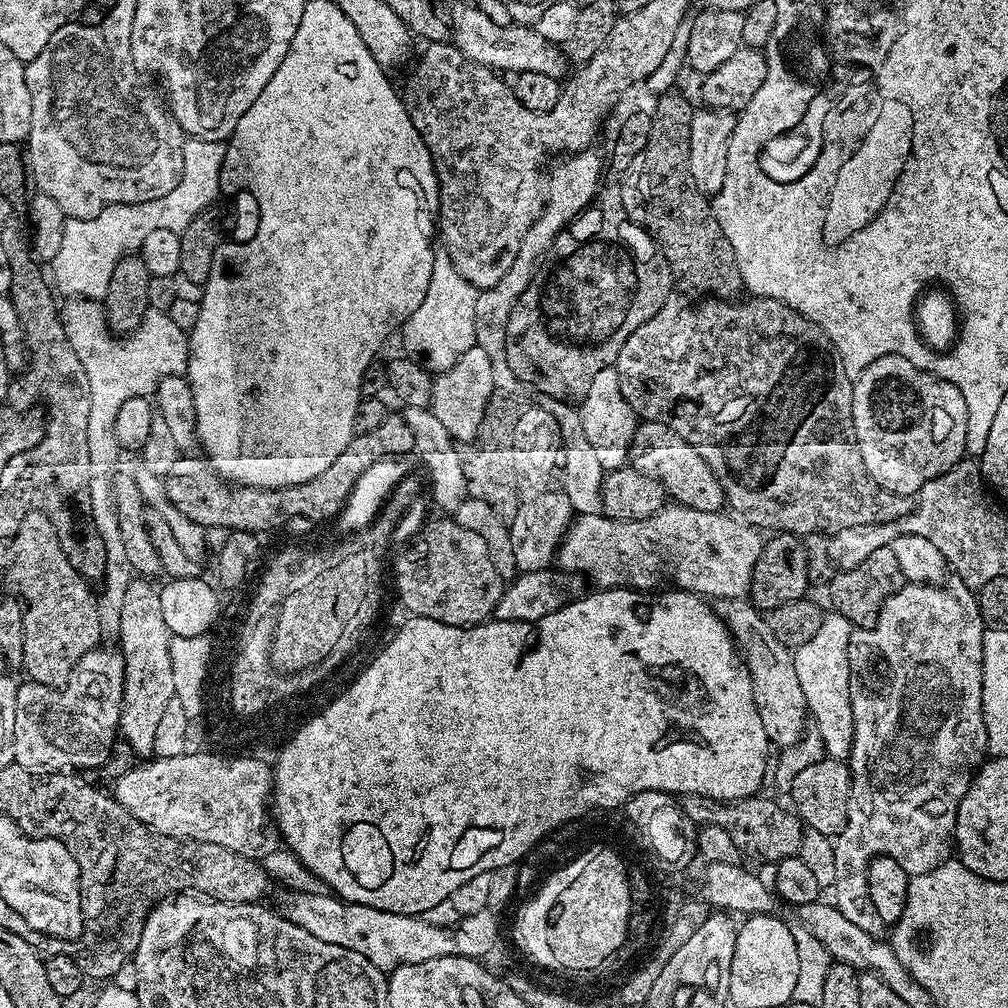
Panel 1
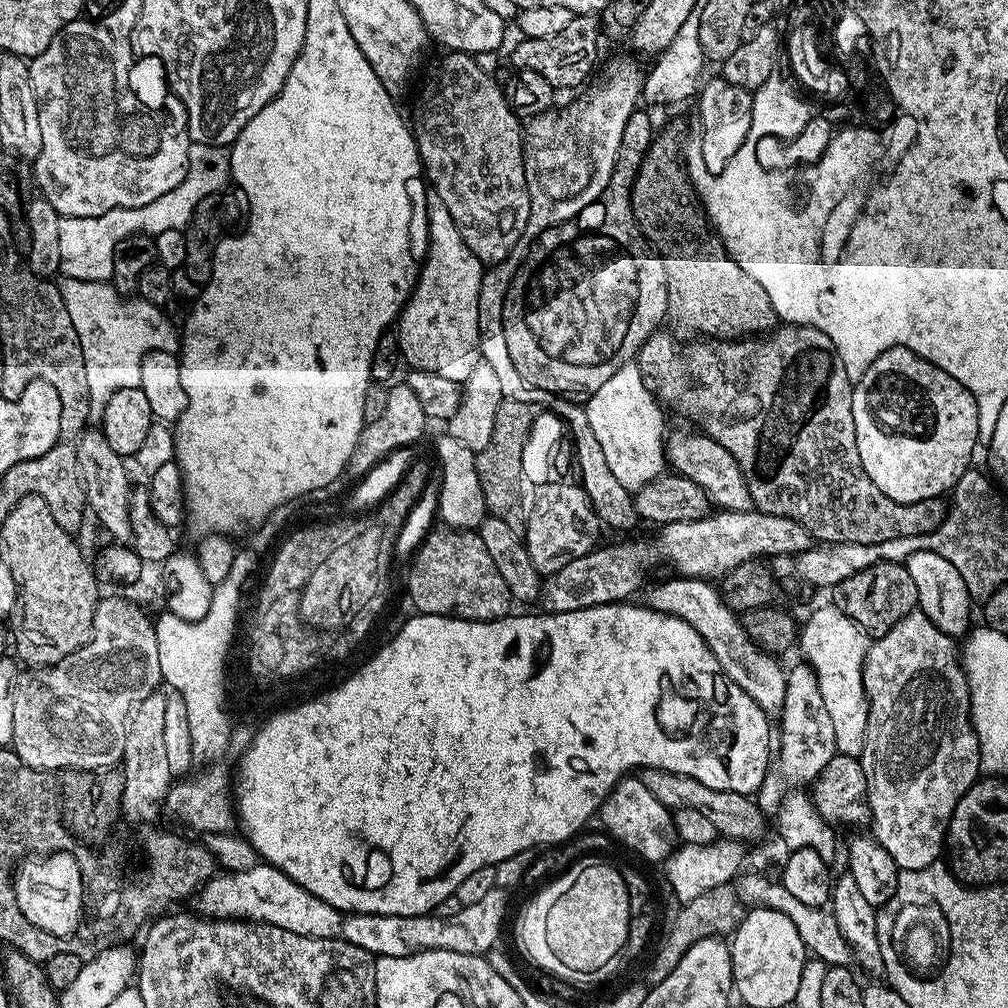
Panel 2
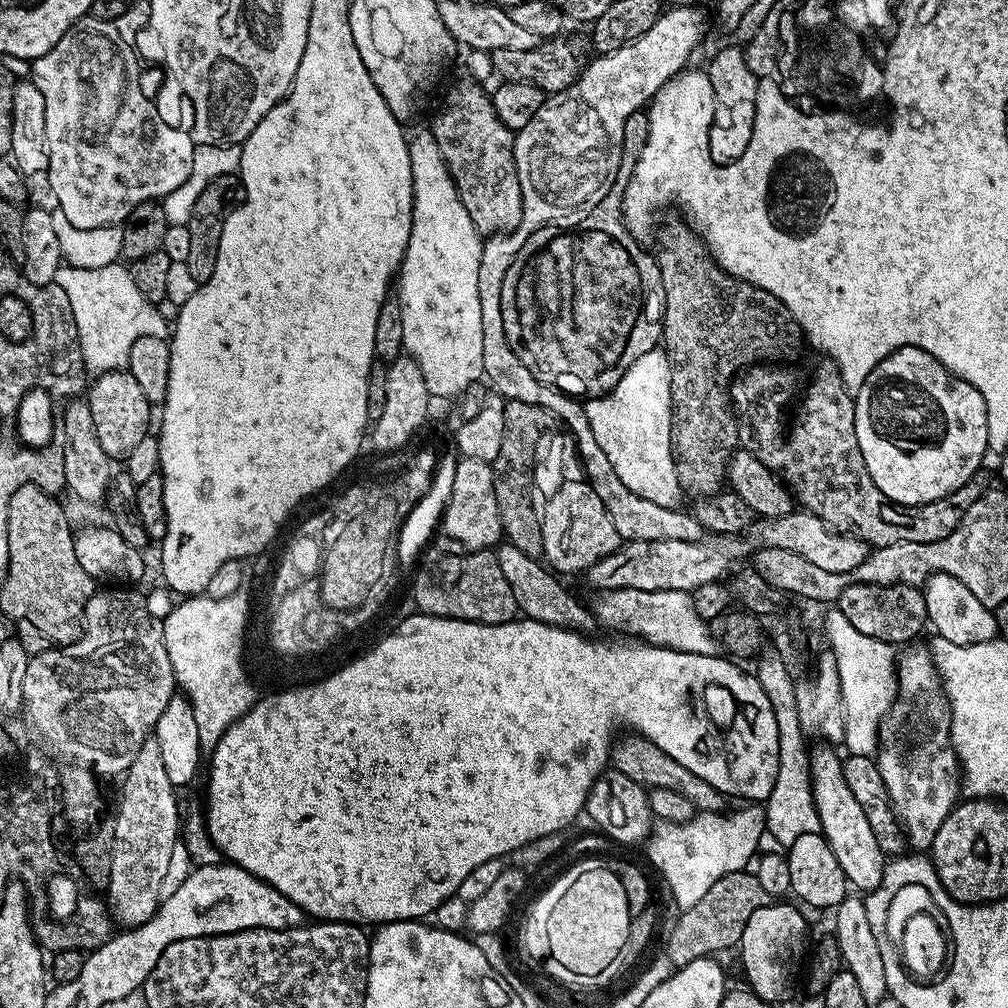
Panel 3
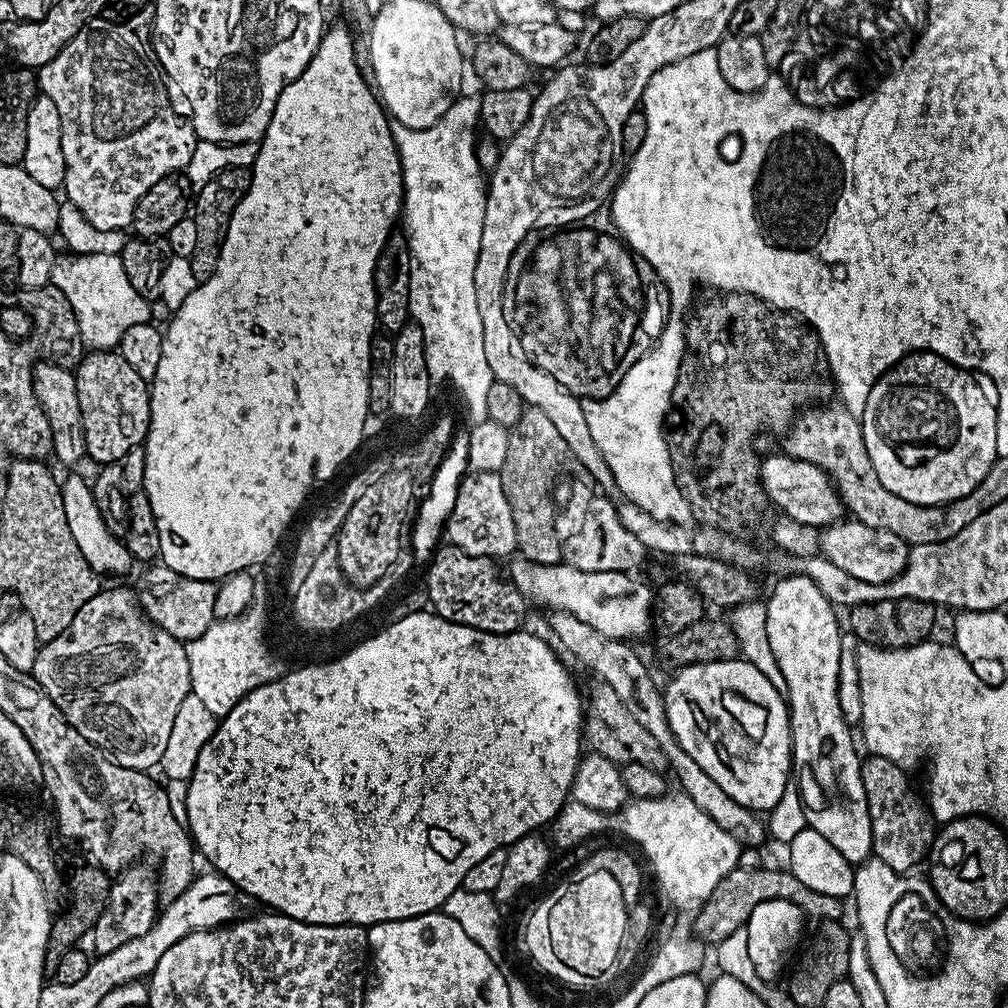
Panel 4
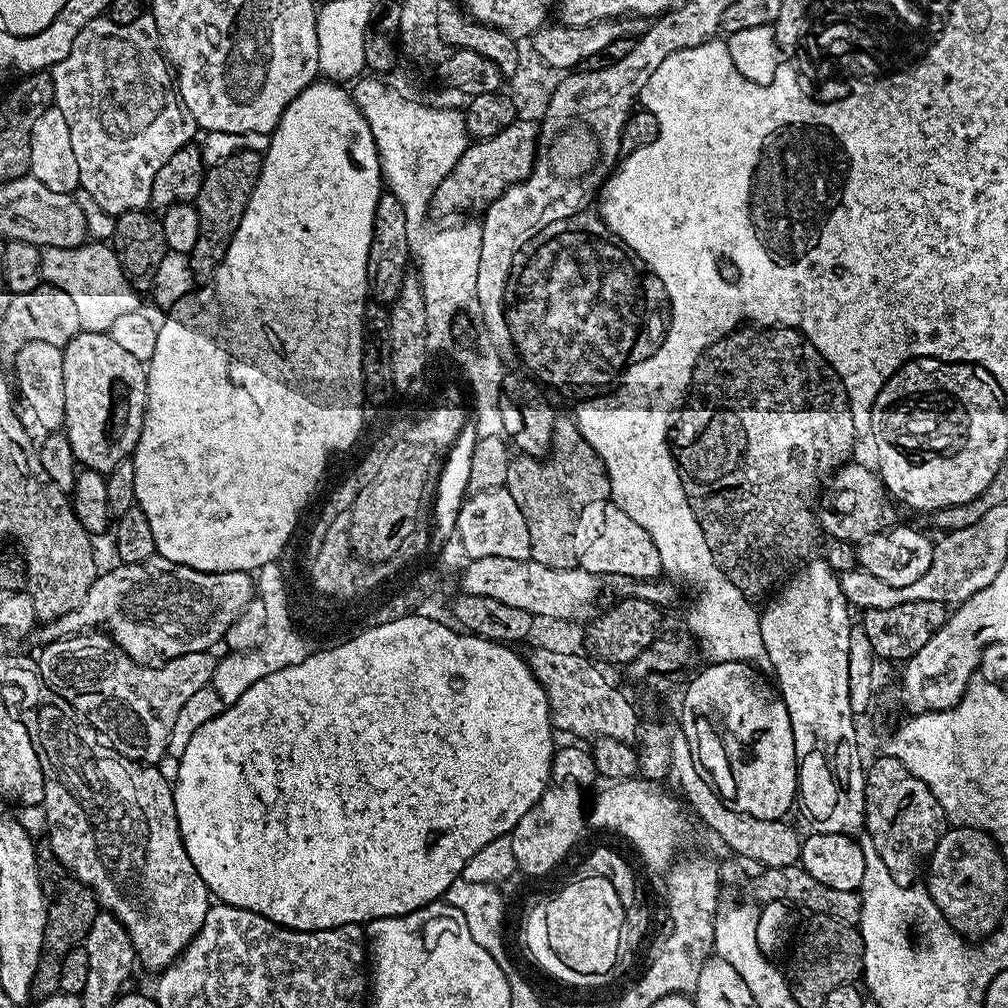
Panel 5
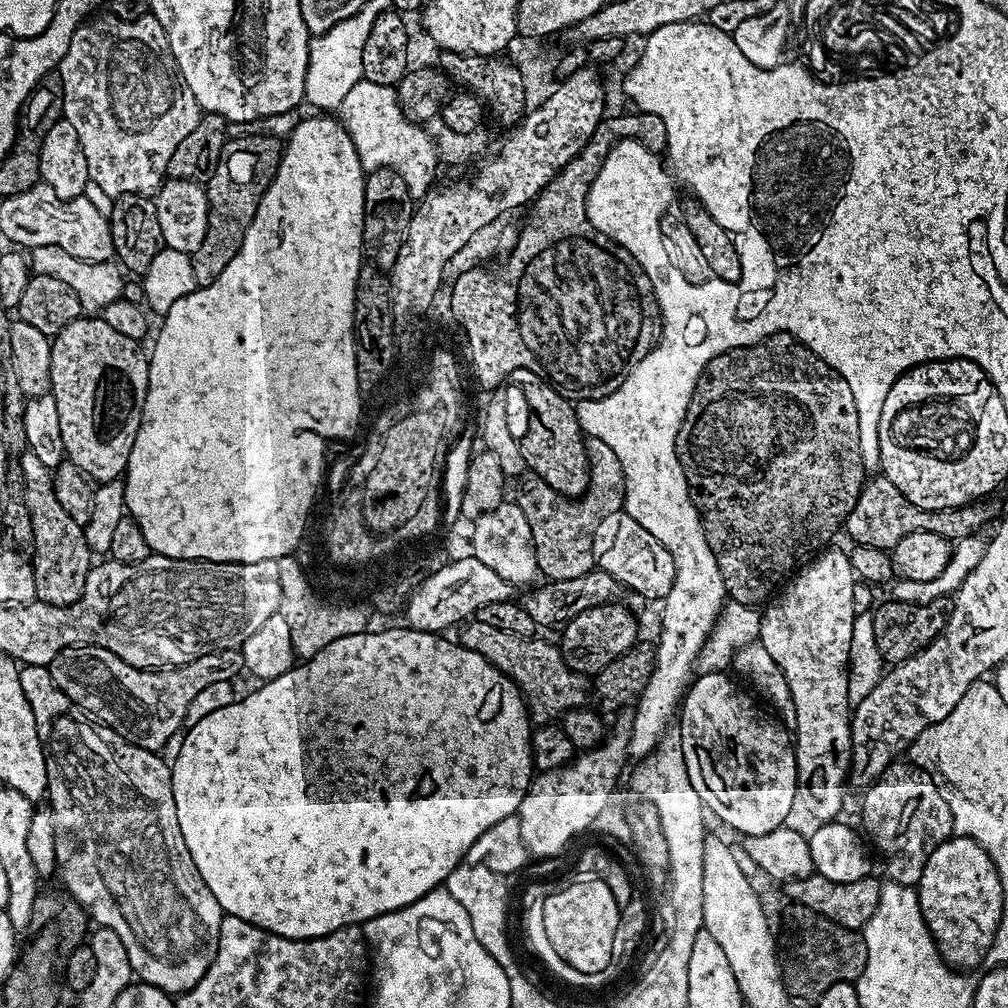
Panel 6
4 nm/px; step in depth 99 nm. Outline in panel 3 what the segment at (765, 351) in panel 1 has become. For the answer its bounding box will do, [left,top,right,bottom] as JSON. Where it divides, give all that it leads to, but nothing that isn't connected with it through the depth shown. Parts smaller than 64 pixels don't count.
[730,356,985,549]

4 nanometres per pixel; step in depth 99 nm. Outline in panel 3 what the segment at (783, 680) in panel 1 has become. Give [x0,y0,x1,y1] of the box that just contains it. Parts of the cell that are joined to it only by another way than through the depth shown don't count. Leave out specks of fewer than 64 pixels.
[594,588,722,656]

